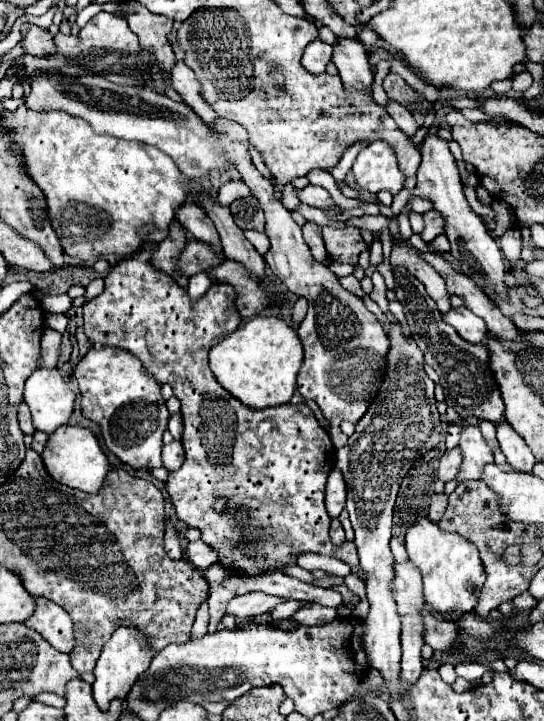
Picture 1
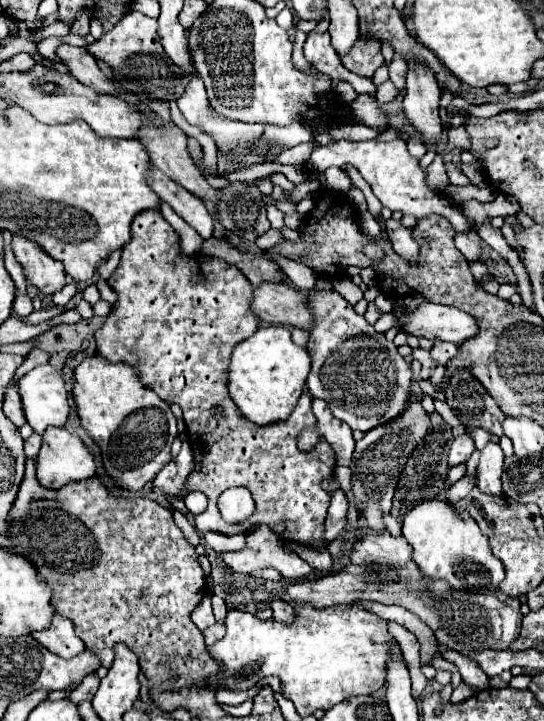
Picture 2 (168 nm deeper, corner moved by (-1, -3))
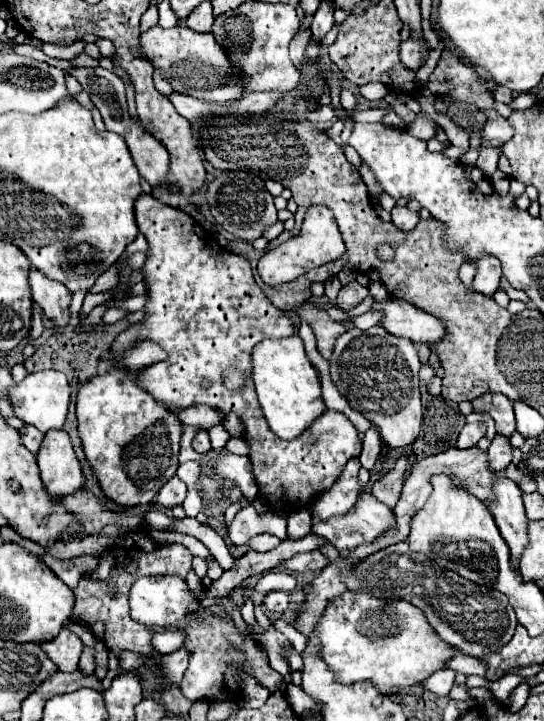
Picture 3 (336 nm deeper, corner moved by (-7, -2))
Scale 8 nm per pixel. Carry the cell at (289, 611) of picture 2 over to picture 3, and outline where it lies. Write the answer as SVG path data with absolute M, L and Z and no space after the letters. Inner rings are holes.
M270 591L266 593L266 597L262 599L262 605L270 611L270 613L284 613L288 607L290 595L284 591Z

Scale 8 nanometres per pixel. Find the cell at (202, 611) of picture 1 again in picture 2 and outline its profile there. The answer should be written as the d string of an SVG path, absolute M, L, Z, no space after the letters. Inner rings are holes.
M208 596L196 606L196 610L192 612L192 620L196 622L196 626L200 630L206 630L208 626L212 626L216 622L214 620L214 614L212 614L212 604L210 604L210 598Z

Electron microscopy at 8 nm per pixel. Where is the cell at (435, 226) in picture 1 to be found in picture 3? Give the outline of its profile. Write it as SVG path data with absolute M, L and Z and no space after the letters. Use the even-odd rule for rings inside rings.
M484 257L476 263L476 267L478 267L478 273L472 281L472 289L492 297L500 287L500 279L502 279L500 261L496 261L496 257Z

